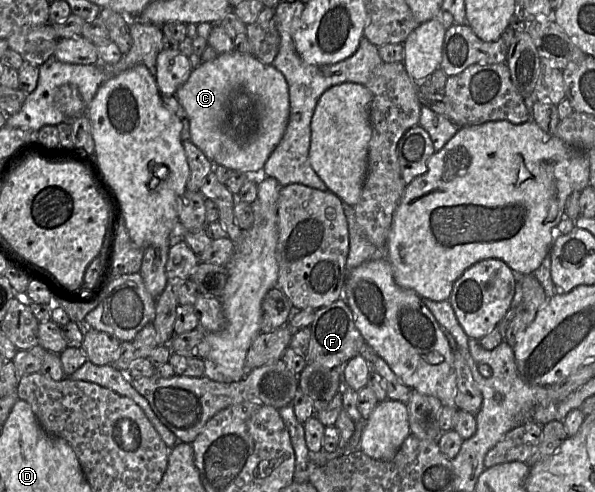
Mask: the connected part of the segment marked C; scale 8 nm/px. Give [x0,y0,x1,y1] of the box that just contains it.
[174,52,290,173]

